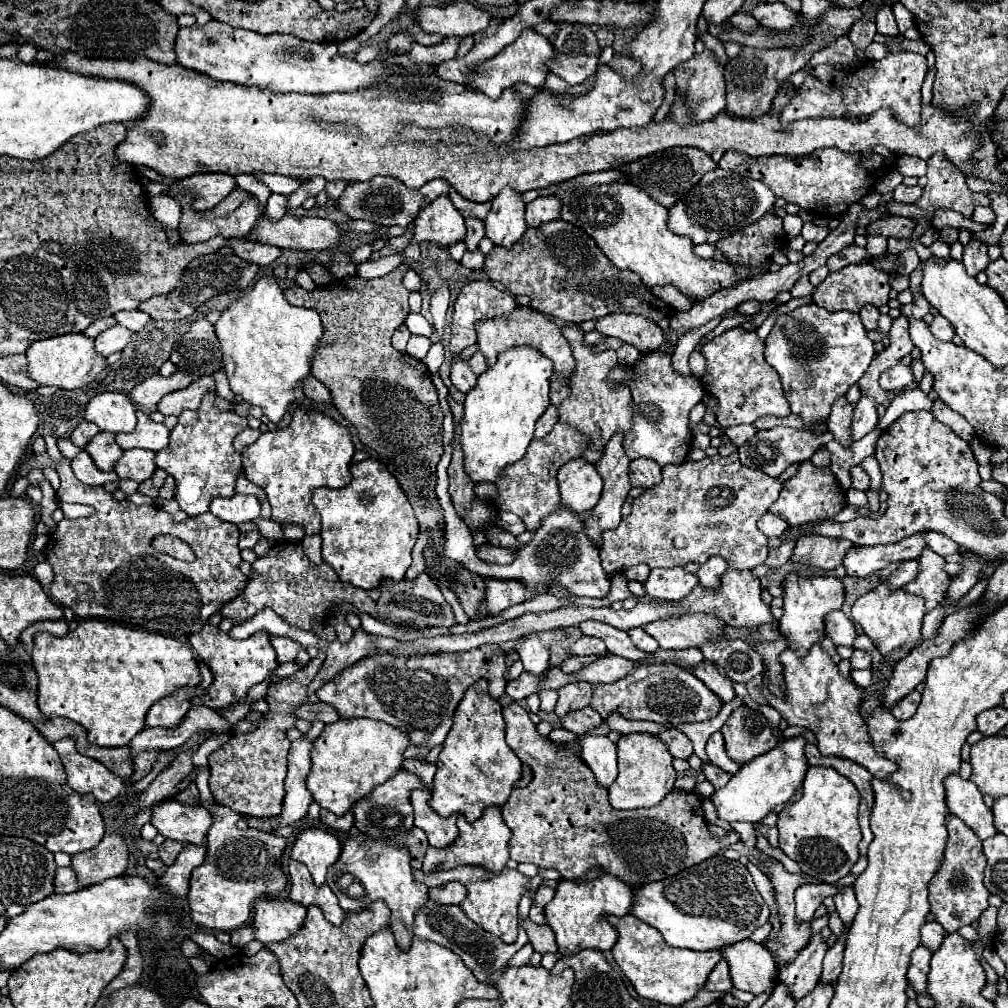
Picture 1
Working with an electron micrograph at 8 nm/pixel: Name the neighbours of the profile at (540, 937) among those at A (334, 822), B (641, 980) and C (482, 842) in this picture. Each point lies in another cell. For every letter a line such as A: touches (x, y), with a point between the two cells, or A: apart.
A: apart
B: apart
C: apart

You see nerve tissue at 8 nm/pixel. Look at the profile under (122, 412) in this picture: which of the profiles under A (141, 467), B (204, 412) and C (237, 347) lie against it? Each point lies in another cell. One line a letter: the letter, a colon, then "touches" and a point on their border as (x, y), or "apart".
A: apart
B: apart
C: apart

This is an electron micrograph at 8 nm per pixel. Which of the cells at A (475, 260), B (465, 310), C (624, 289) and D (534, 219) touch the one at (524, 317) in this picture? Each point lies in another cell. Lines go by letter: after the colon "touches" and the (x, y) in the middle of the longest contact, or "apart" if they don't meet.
A: apart
B: touches (489, 318)
C: touches (538, 311)
D: apart

